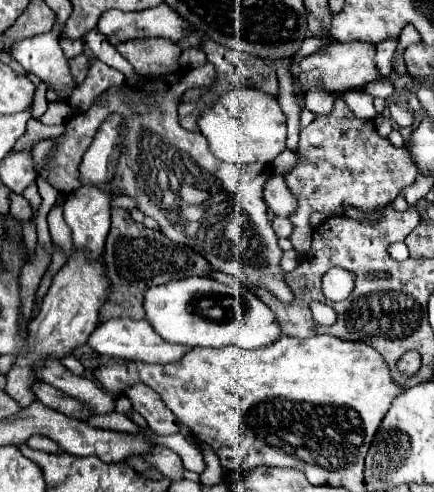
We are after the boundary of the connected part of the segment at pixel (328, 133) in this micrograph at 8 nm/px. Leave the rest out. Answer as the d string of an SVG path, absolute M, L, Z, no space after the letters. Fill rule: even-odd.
M338 94L330 114L316 114L308 128L300 130L298 166L286 174L290 192L298 198L298 210L290 216L294 232L290 242L298 254L310 250L308 220L312 212L324 212L328 216L342 216L344 204L352 204L364 212L390 204L406 186L410 186L418 170L406 148L396 148L388 138L382 138L374 126L374 120L360 120L348 110L344 96Z

